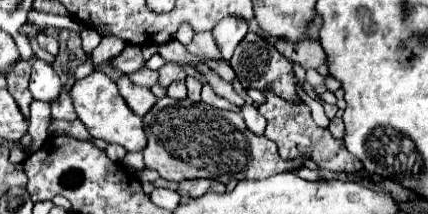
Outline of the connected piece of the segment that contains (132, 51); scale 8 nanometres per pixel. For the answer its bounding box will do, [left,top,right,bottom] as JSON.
[110,45,146,73]

